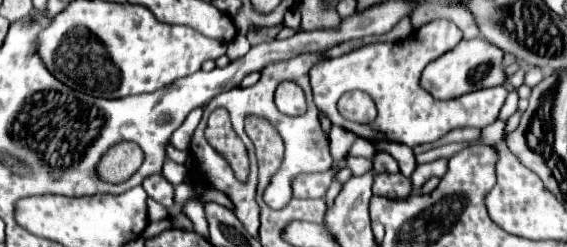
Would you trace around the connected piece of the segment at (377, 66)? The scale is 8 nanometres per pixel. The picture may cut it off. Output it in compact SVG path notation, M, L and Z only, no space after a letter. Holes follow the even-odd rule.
M433 20L403 42L379 42L363 46L341 58L323 60L309 74L315 104L331 118L335 126L355 132L359 138L365 138L369 142L393 140L407 144L409 148L415 148L419 144L435 142L455 128L473 126L481 130L497 120L497 114L507 98L507 90L503 86L463 94L455 100L435 100L419 86L421 70L437 56L443 56L445 52L453 50L459 42L461 30L453 22ZM353 90L367 92L377 104L377 118L371 124L349 124L349 120L345 120L337 112L337 100L345 92Z

